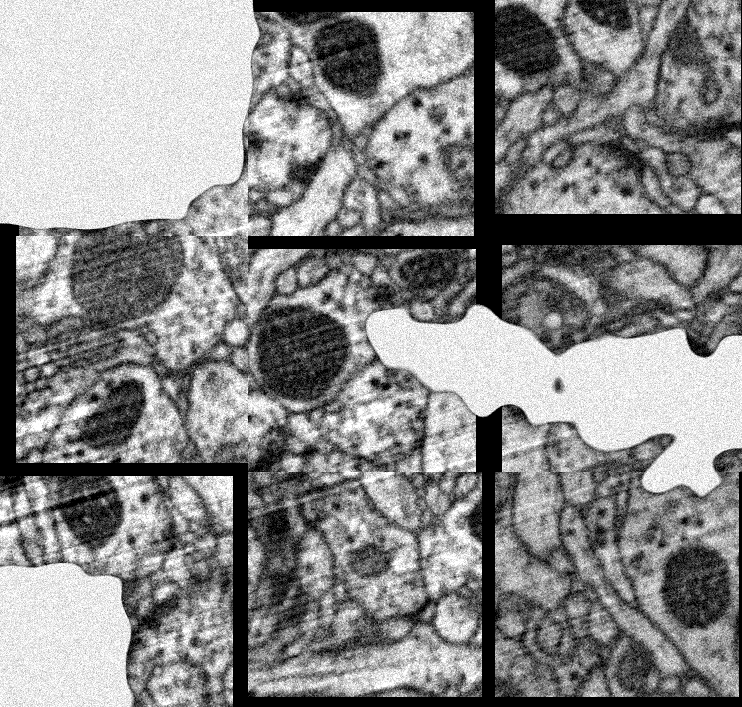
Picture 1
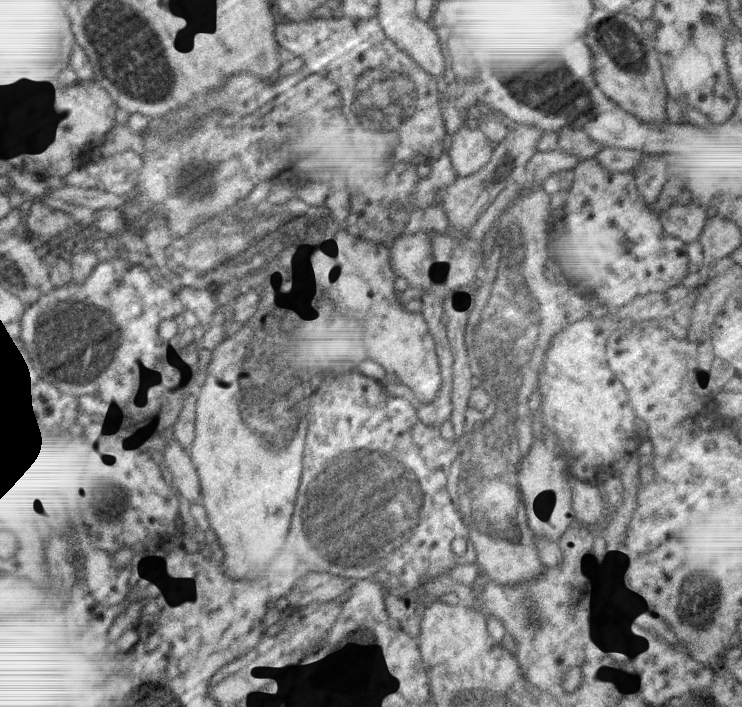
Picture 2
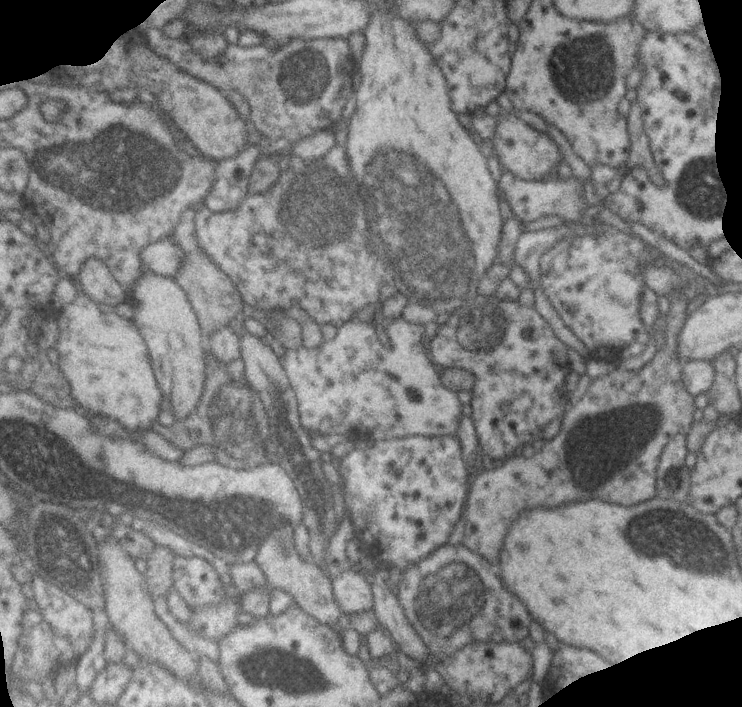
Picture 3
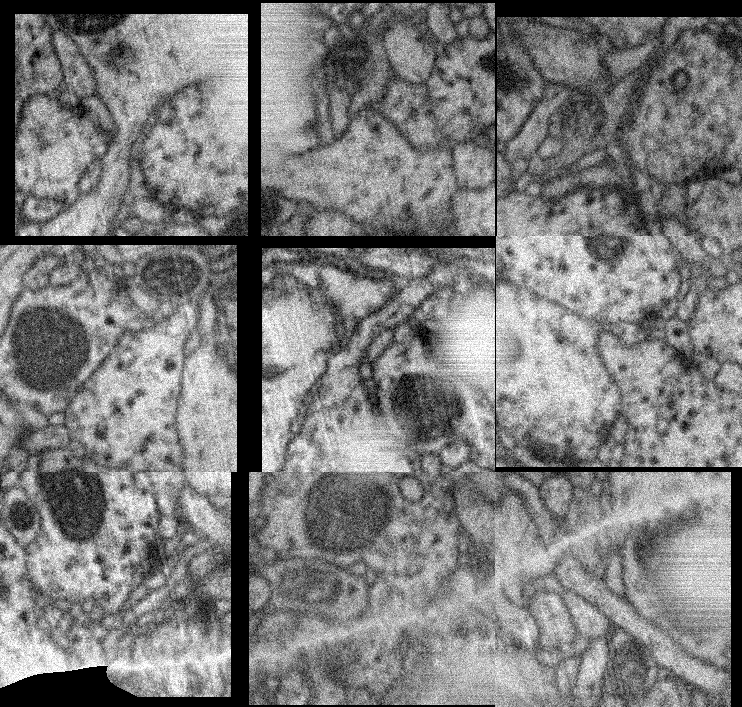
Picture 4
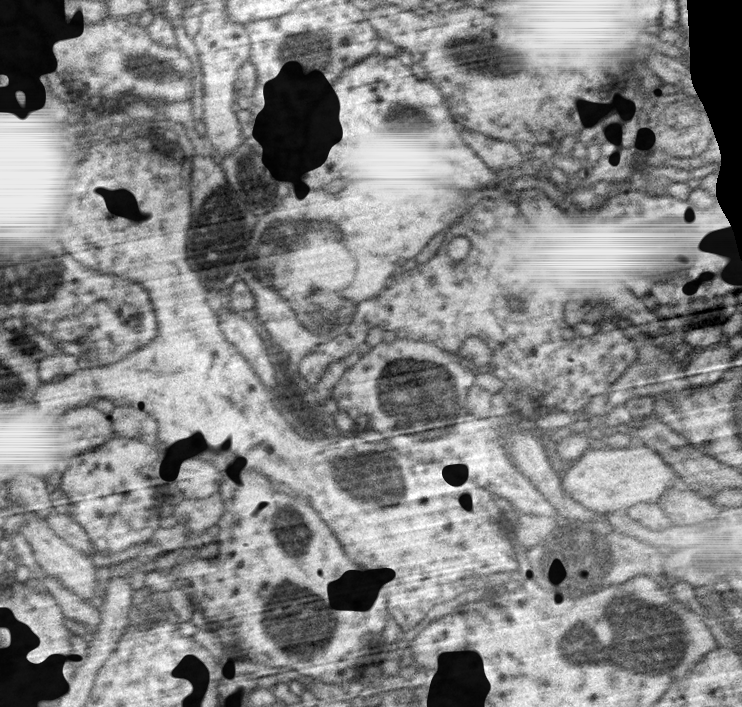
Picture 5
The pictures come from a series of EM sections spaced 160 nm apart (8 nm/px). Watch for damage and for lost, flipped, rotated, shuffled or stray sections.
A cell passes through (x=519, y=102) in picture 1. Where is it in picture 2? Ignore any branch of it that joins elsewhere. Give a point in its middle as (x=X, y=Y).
(x=468, y=197)

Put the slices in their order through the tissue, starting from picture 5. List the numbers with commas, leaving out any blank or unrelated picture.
5, 4, 1, 2, 3

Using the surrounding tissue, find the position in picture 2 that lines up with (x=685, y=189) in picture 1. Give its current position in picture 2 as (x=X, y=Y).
(x=687, y=211)

